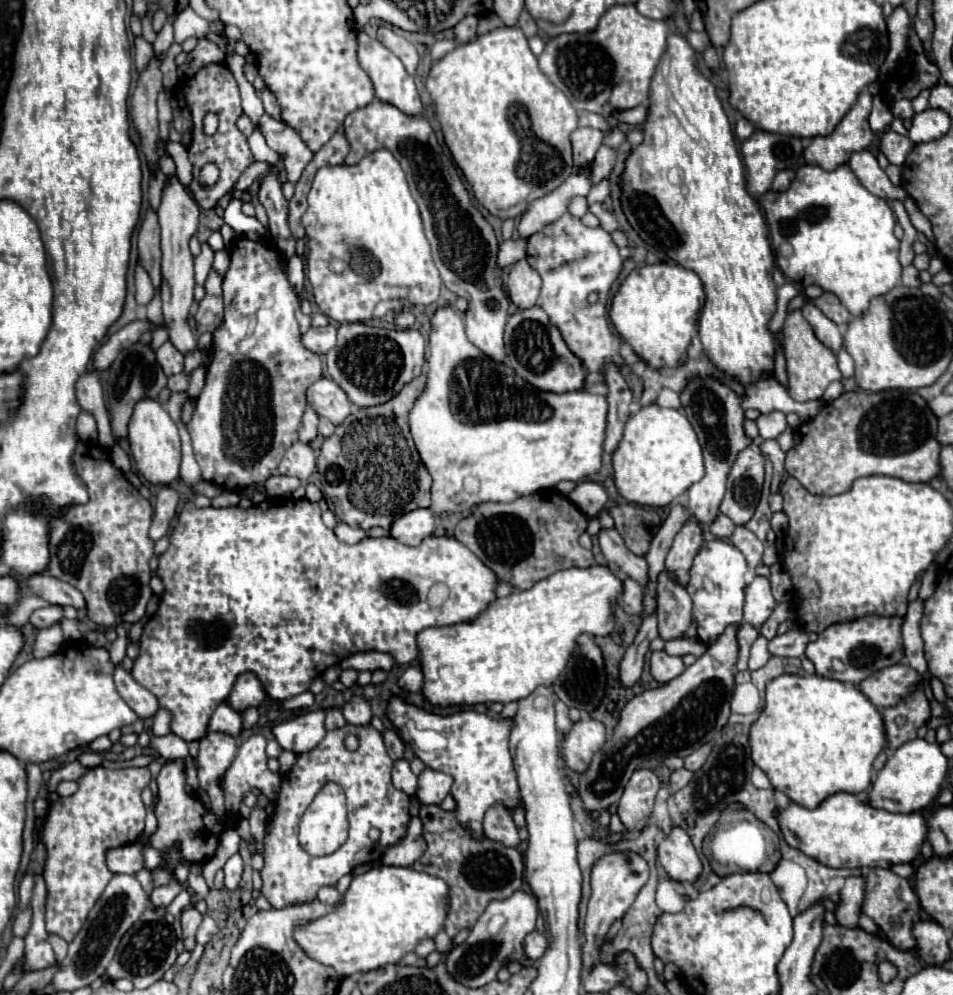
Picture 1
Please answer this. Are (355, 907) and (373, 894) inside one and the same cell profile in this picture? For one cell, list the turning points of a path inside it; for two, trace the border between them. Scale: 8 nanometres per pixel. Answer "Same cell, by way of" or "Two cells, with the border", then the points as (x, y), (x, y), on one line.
Same cell, by way of (365, 902)

